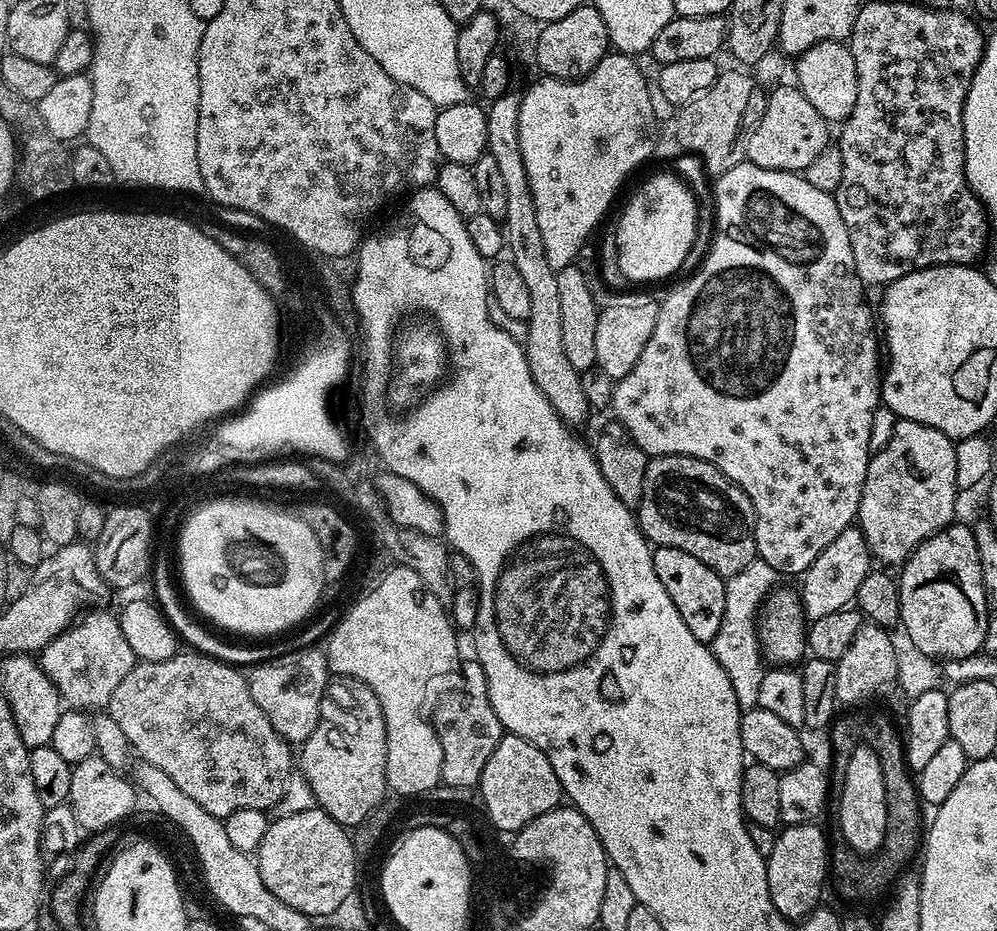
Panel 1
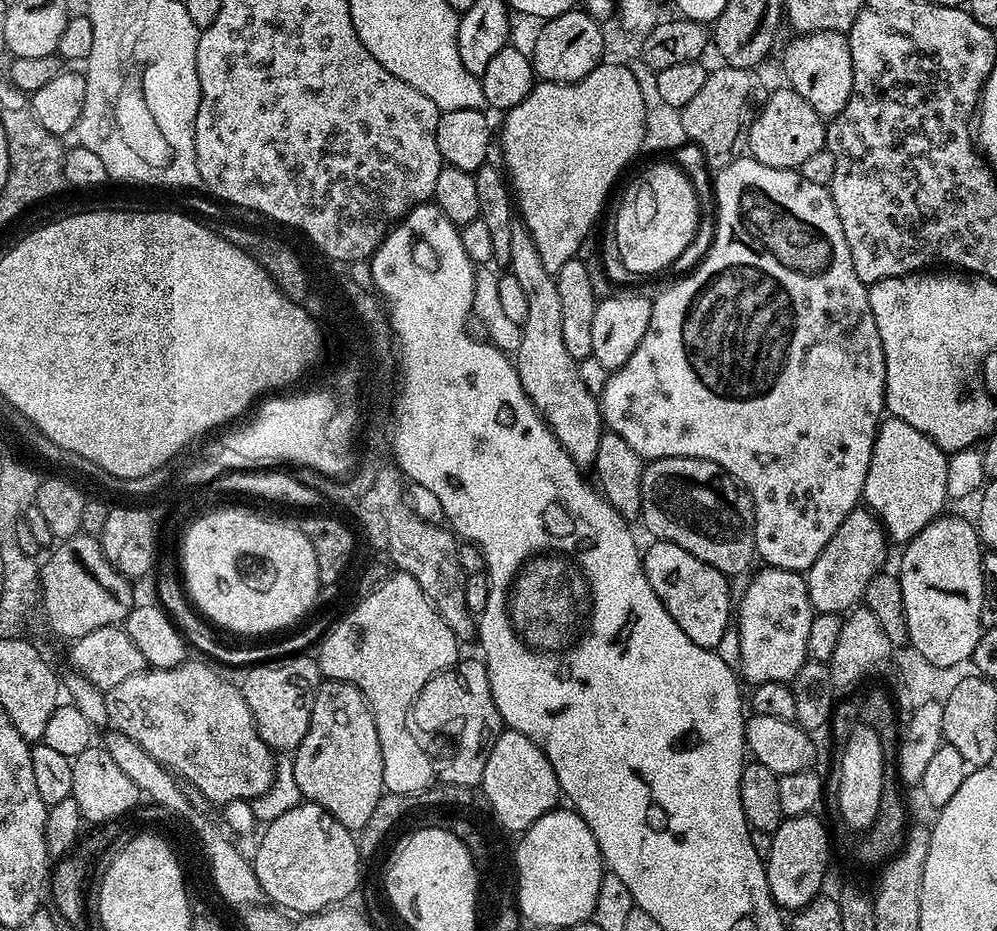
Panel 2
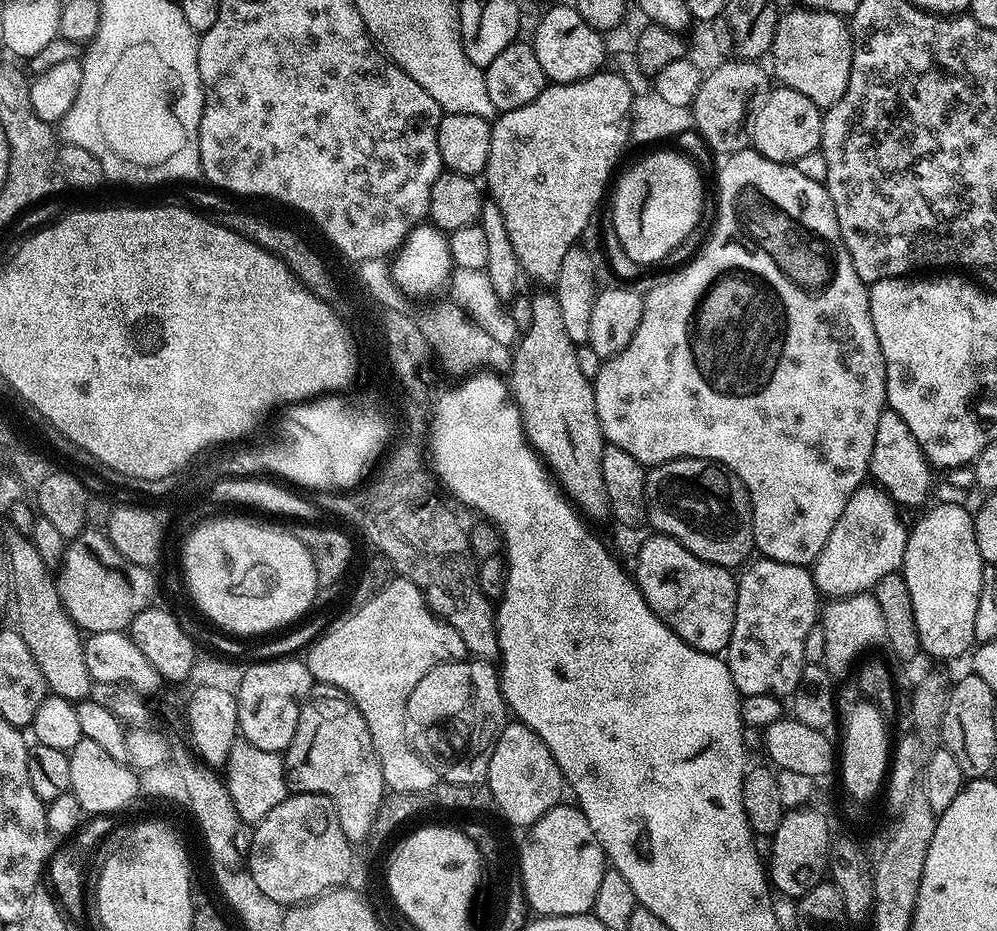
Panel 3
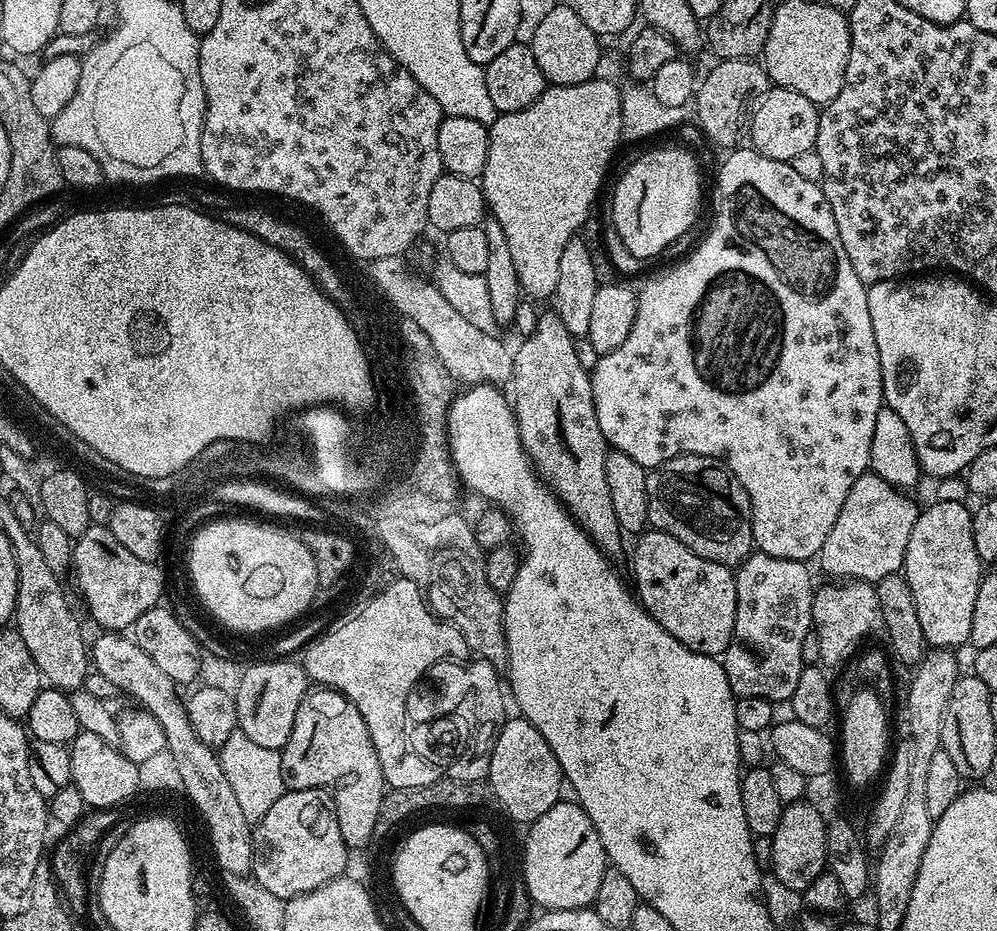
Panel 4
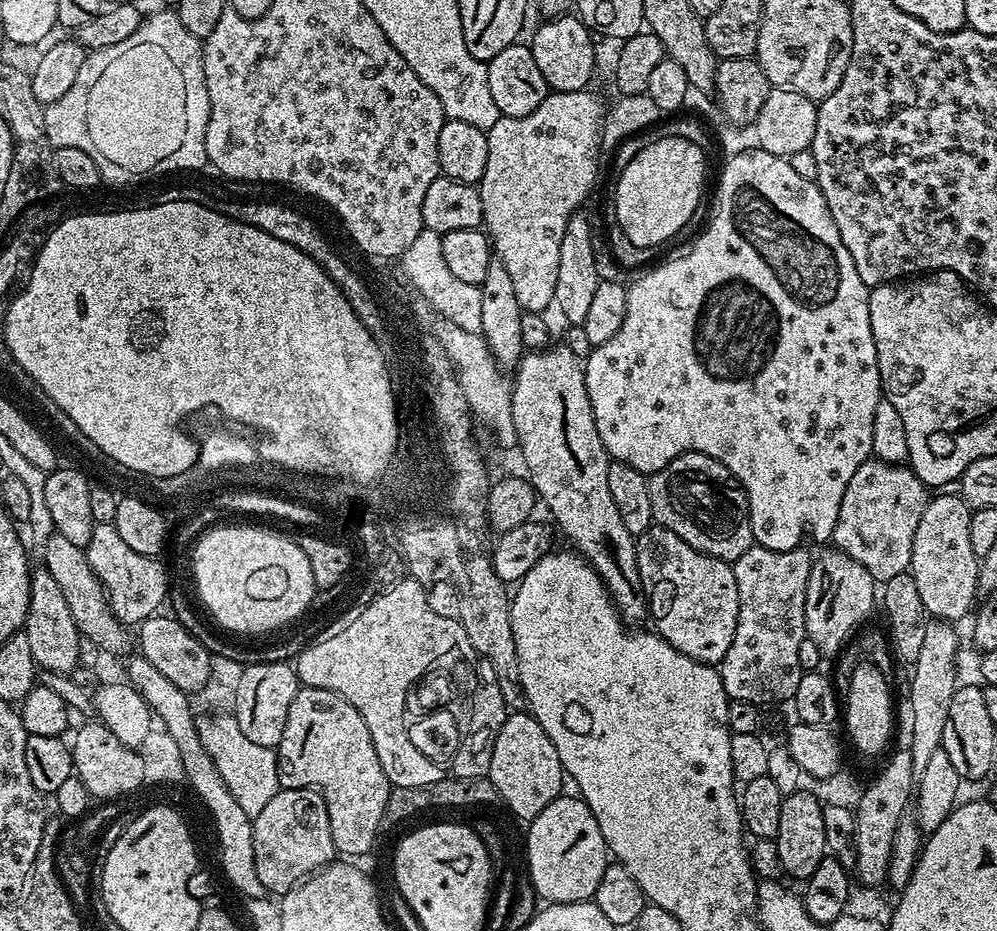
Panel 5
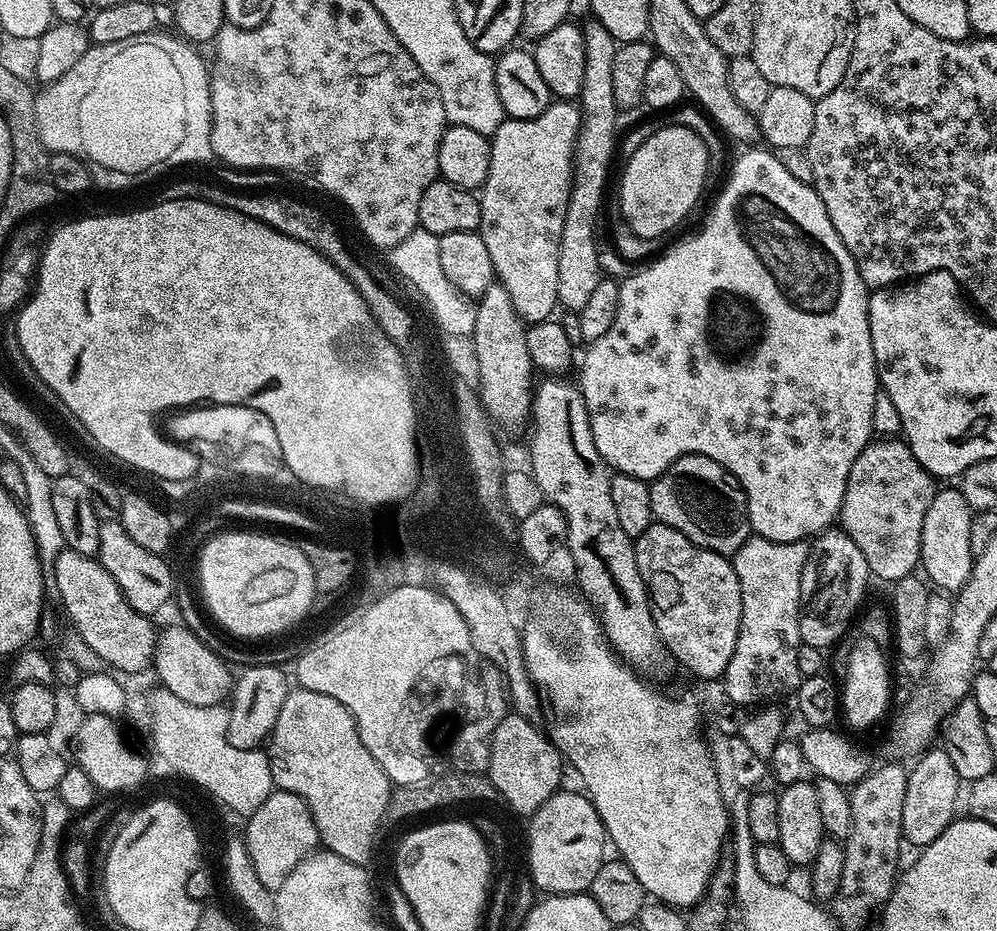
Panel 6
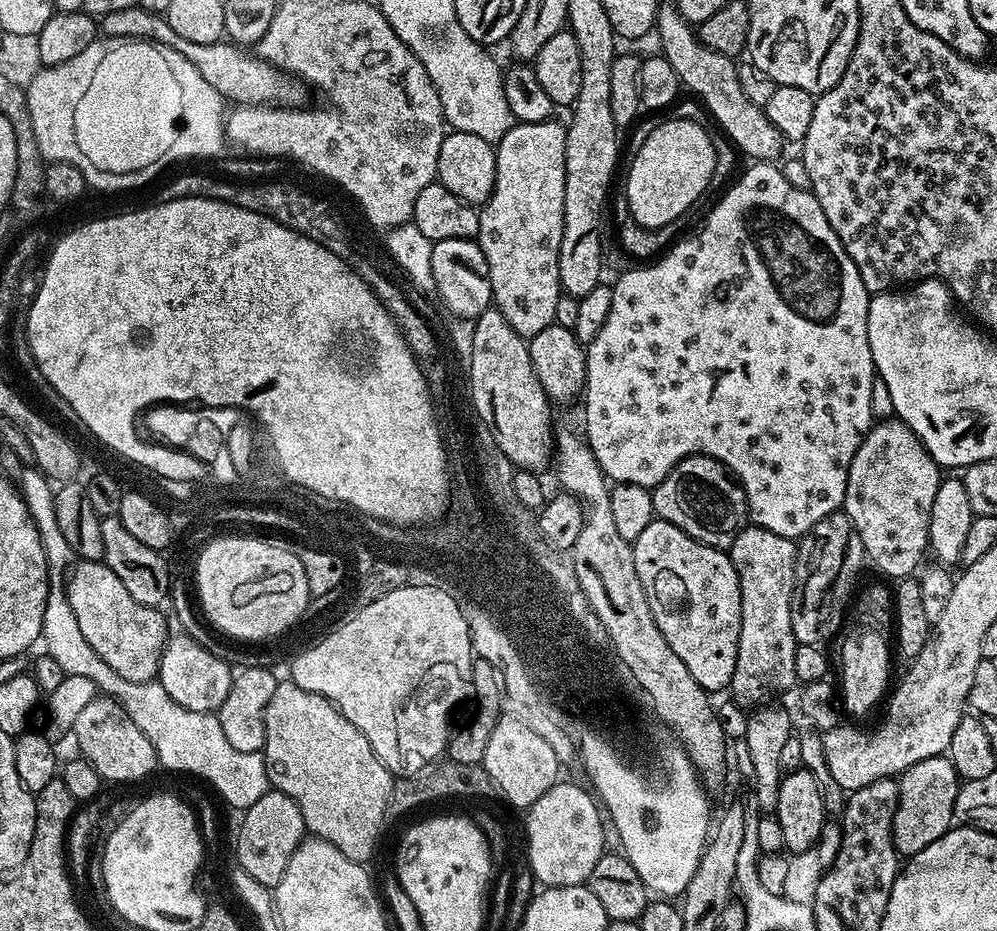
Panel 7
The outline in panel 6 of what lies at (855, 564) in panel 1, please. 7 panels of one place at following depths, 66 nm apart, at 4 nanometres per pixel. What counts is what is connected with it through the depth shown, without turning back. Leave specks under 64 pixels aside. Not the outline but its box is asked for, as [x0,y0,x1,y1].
[838,438,938,582]

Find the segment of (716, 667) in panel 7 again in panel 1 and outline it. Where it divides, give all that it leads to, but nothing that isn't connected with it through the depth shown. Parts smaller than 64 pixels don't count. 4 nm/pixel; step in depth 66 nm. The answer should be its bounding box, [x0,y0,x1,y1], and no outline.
[654,547,726,642]

